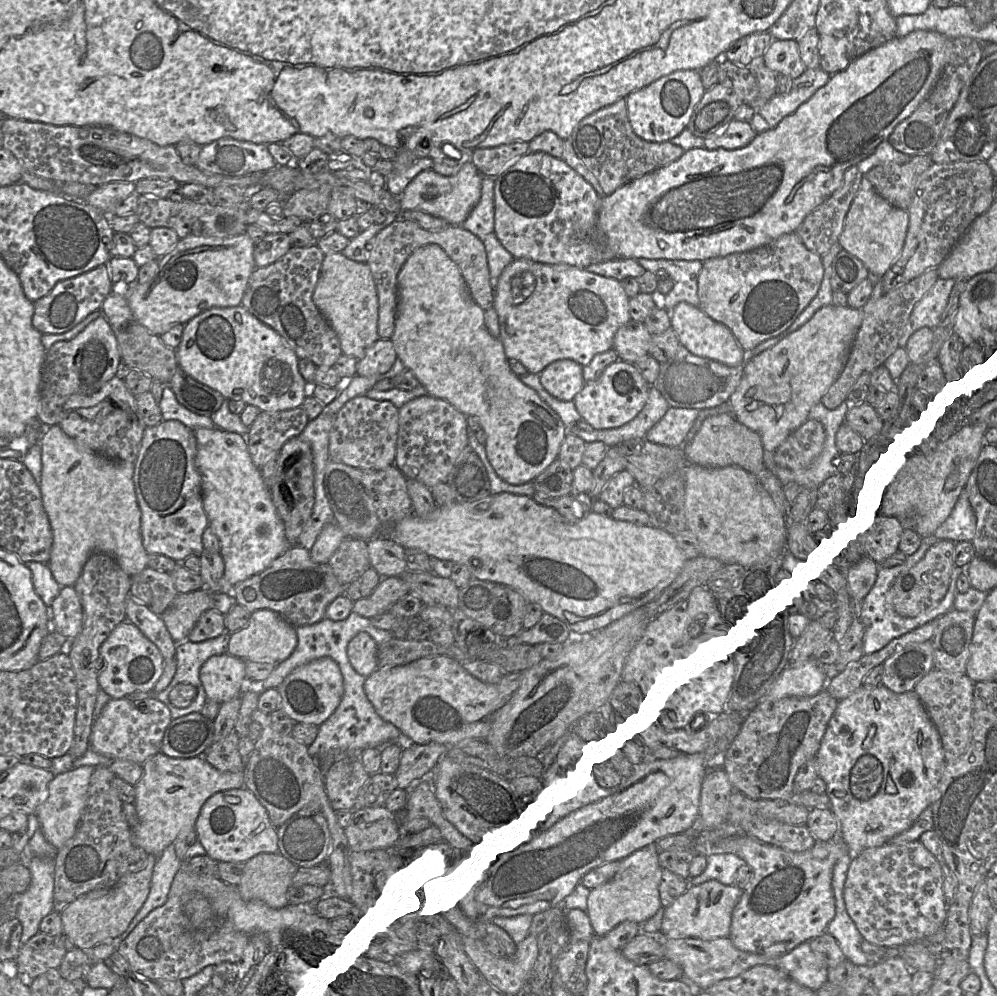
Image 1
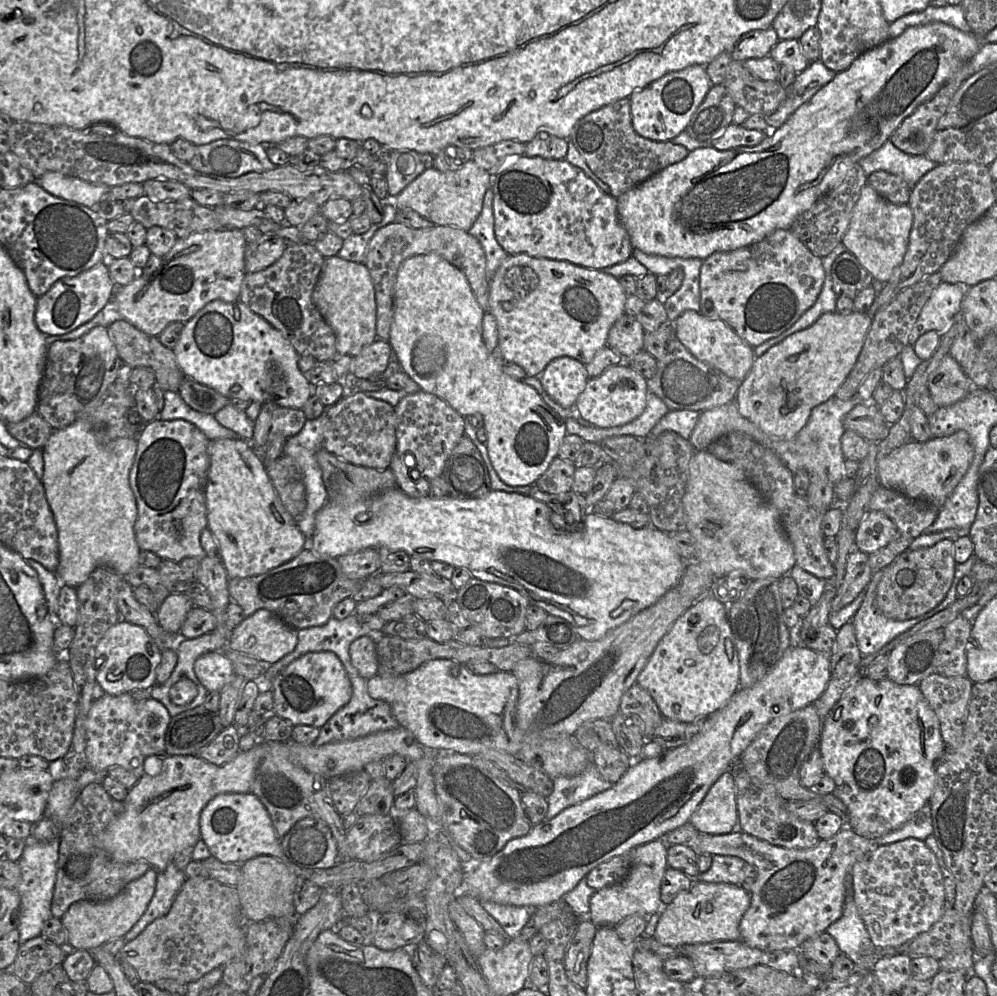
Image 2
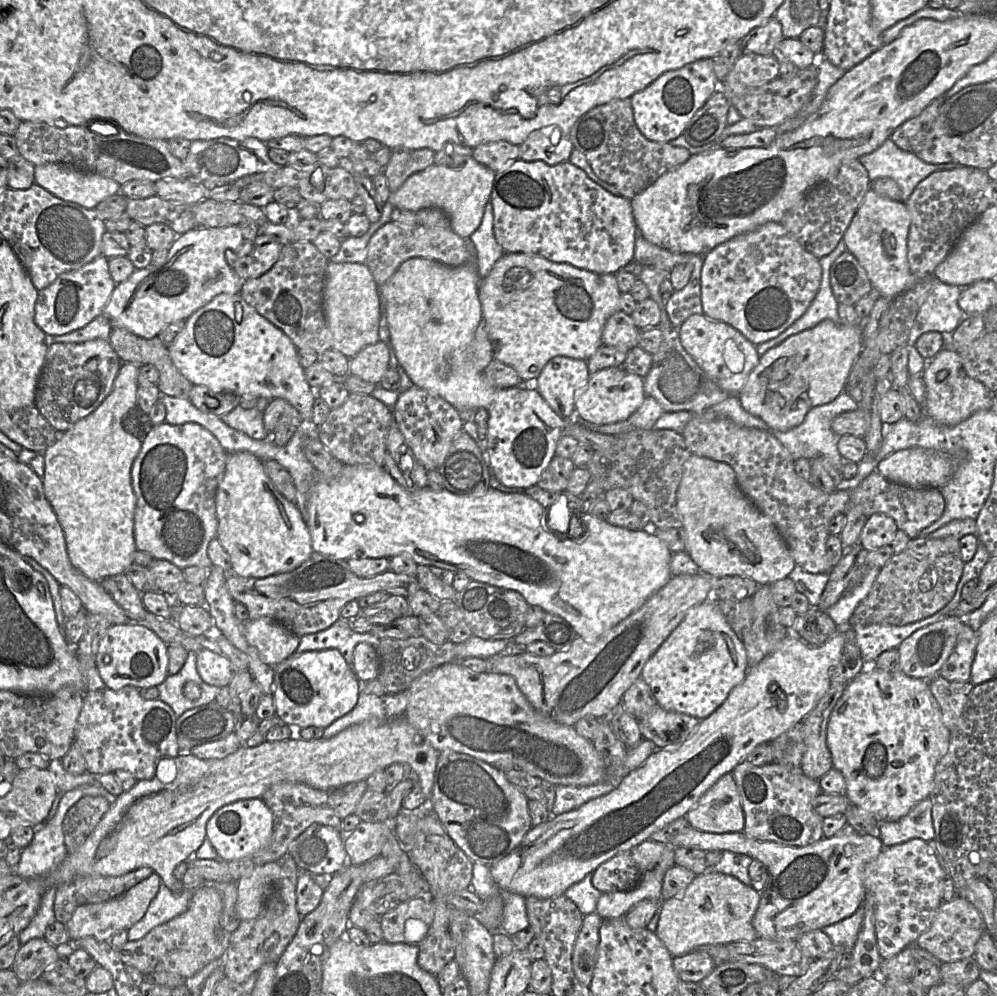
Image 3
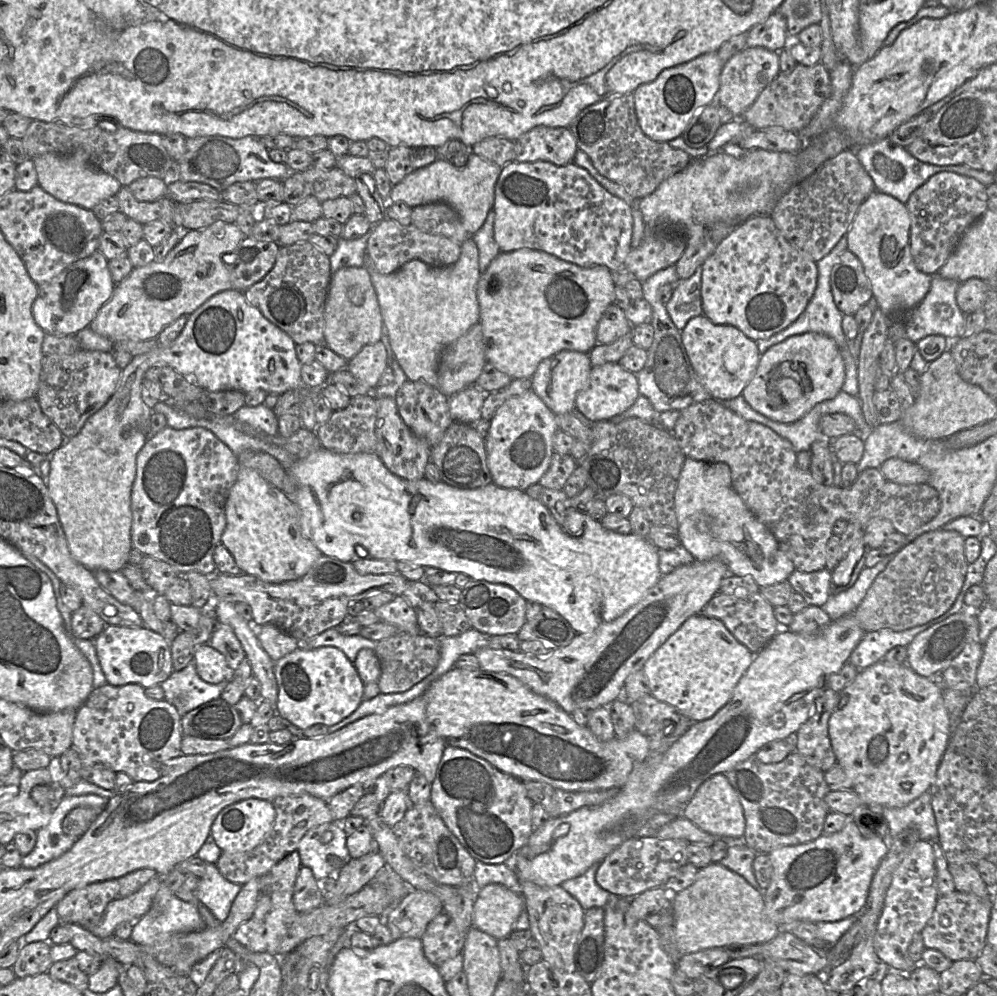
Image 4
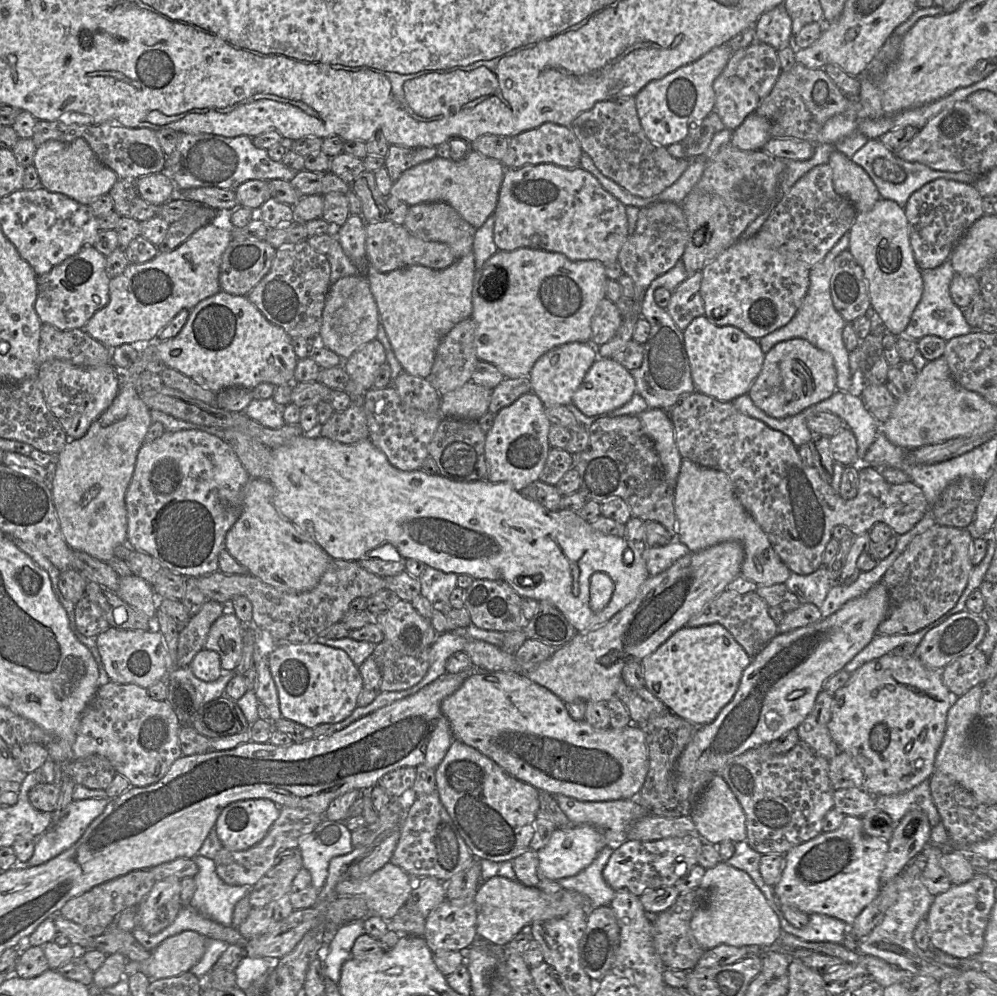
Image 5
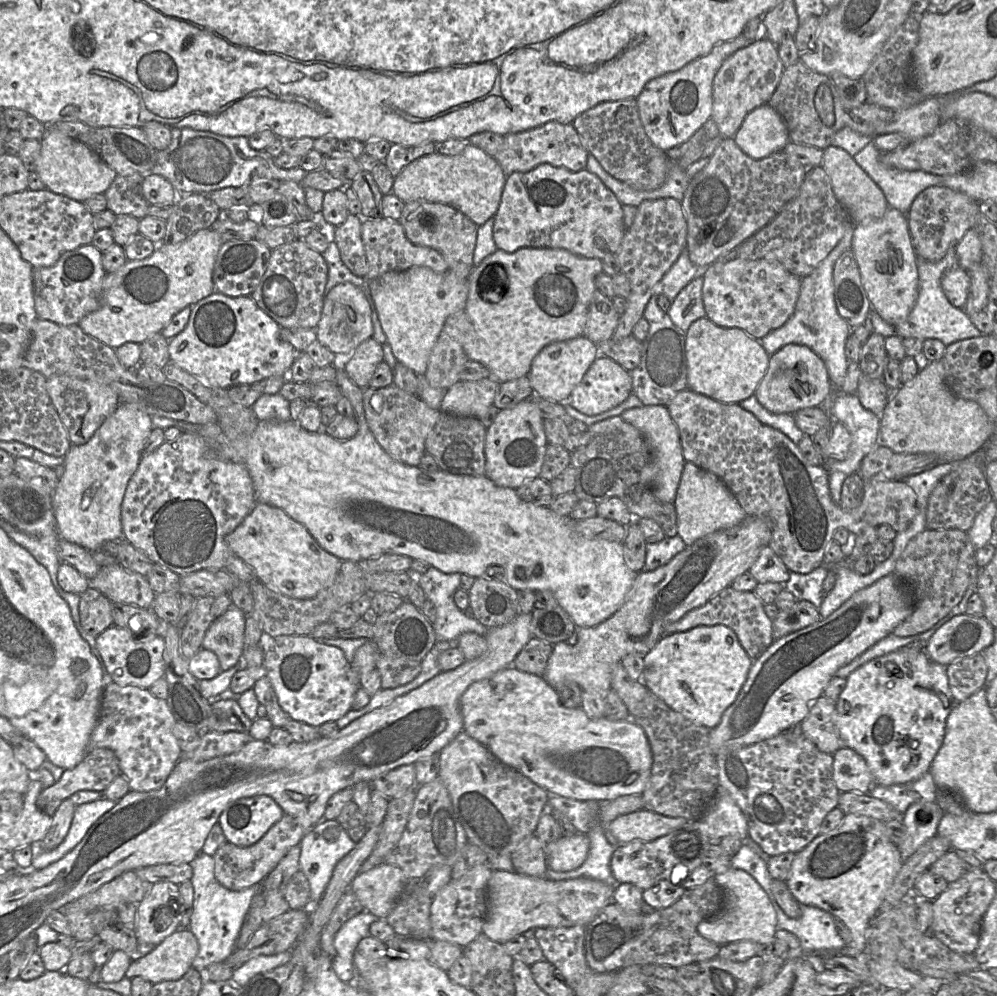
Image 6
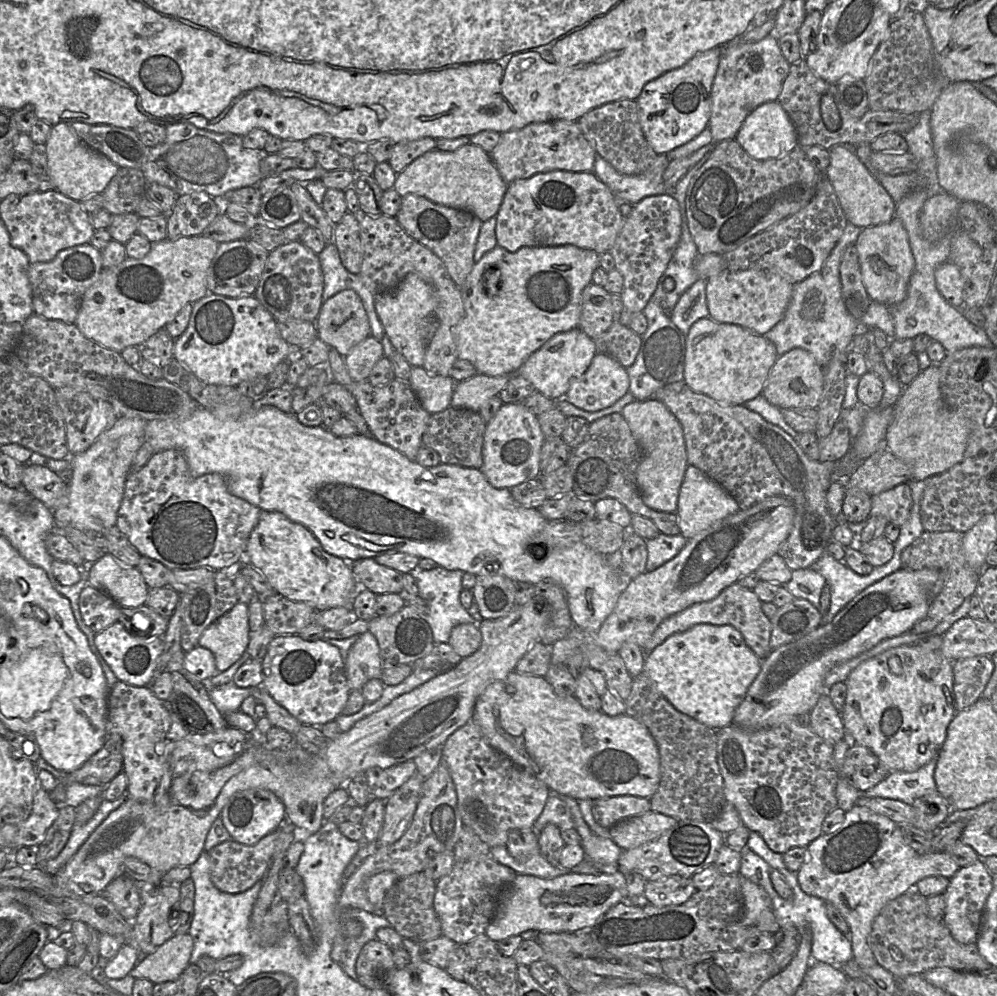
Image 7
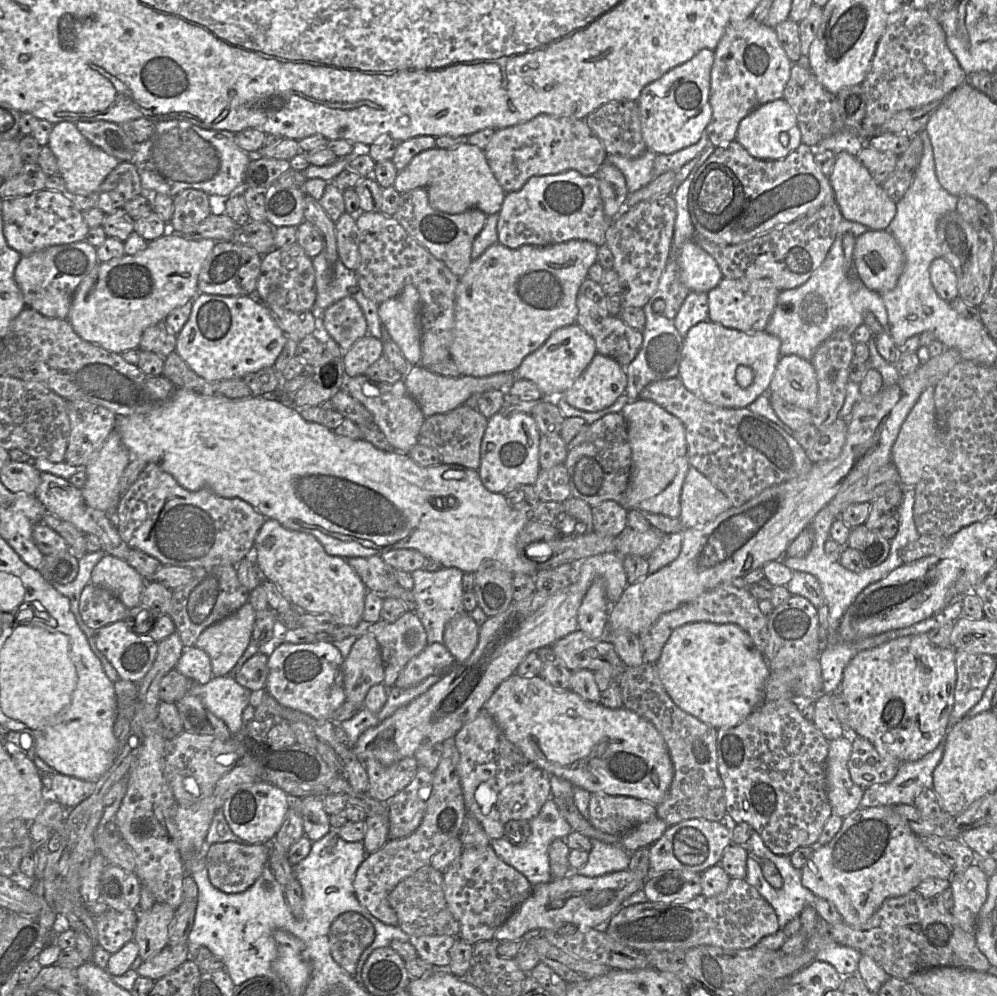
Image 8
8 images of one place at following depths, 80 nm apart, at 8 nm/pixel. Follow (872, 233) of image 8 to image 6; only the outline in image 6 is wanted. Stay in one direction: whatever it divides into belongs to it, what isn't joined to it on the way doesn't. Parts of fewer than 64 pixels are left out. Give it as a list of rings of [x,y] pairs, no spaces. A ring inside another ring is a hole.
[[[889,207],[879,218],[854,224],[851,250],[860,269],[872,311],[893,326],[904,321],[918,298],[917,254],[913,248],[907,215]]]

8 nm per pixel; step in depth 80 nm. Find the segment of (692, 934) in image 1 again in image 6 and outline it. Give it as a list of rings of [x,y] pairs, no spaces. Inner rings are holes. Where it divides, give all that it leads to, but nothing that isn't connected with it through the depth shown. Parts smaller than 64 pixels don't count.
[[[732,867],[714,874],[712,878],[722,890],[722,907],[716,915],[701,921],[697,932],[718,945],[743,940],[755,942],[761,947],[769,945],[775,939],[778,928],[776,912],[764,889],[750,874]]]

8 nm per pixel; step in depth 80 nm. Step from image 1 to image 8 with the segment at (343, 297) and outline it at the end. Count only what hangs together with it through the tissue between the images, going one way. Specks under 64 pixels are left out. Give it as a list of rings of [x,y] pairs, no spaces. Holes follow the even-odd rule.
[[[344,297],[321,315],[321,328],[347,352],[356,341],[368,334],[365,315],[353,297]]]

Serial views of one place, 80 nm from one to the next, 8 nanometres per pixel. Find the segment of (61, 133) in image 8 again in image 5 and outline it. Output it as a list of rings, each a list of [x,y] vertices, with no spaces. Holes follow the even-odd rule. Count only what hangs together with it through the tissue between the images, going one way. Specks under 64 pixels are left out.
[[[82,138],[69,143],[46,141],[37,148],[33,165],[44,188],[64,194],[84,205],[90,205],[96,198],[108,194],[119,179],[113,170],[100,162],[89,144]]]

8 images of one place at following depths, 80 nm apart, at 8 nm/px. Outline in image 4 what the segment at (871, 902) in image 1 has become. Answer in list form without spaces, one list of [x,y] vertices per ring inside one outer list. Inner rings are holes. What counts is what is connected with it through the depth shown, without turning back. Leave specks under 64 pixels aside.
[[[918,840],[893,873],[892,881],[887,890],[883,909],[876,927],[873,942],[874,950],[885,967],[904,974],[909,974],[915,969],[918,964],[910,958],[908,948],[914,935],[920,933],[931,918],[938,898],[939,893],[936,888],[935,857],[931,842],[927,840]]]

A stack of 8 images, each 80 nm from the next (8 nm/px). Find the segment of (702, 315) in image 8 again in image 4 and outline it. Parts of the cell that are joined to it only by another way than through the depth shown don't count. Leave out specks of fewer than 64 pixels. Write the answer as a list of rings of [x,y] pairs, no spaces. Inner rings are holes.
[[[702,266],[685,280],[674,285],[671,299],[665,305],[666,310],[679,331],[682,331],[691,318],[703,315],[701,297]]]

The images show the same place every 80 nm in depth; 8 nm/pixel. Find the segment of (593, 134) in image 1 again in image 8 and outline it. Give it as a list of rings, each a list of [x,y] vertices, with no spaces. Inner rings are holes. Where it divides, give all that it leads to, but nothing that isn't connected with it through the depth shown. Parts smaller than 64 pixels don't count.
[[[612,101],[590,113],[585,122],[608,155],[634,159],[646,150],[636,101]]]

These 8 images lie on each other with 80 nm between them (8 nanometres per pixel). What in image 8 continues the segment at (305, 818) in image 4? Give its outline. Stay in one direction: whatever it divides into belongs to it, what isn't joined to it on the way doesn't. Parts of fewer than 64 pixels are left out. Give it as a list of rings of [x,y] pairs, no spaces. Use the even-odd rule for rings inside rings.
[[[222,842],[208,846],[206,865],[211,884],[230,894],[250,888],[269,865],[270,844]]]

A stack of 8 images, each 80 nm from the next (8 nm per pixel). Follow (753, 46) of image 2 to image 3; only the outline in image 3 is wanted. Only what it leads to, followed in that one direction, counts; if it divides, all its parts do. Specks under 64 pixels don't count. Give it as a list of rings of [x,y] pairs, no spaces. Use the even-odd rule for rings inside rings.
[[[772,17],[763,25],[752,29],[739,43],[742,54],[769,56],[776,53],[777,46],[783,39],[782,26]]]

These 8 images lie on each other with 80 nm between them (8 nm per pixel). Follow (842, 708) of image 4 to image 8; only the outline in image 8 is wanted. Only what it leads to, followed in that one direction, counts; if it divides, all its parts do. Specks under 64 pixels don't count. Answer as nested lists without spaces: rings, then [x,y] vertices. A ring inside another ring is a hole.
[[[927,633],[900,637],[875,648],[858,652],[845,668],[841,683],[843,695],[846,698],[849,708],[848,726],[852,728],[857,735],[868,739],[882,756],[891,756],[900,762],[916,761],[930,753],[944,741],[950,728],[950,714],[954,706],[957,679],[955,658],[956,651],[953,648],[936,647],[930,642]]]

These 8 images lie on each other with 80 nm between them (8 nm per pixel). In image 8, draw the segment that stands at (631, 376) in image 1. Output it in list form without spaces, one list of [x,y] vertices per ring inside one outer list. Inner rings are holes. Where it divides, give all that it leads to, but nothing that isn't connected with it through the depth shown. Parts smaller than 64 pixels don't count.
[[[597,353],[586,370],[576,379],[565,392],[565,399],[572,407],[597,412],[610,407],[625,393],[627,388],[627,375],[625,368],[614,359]]]

